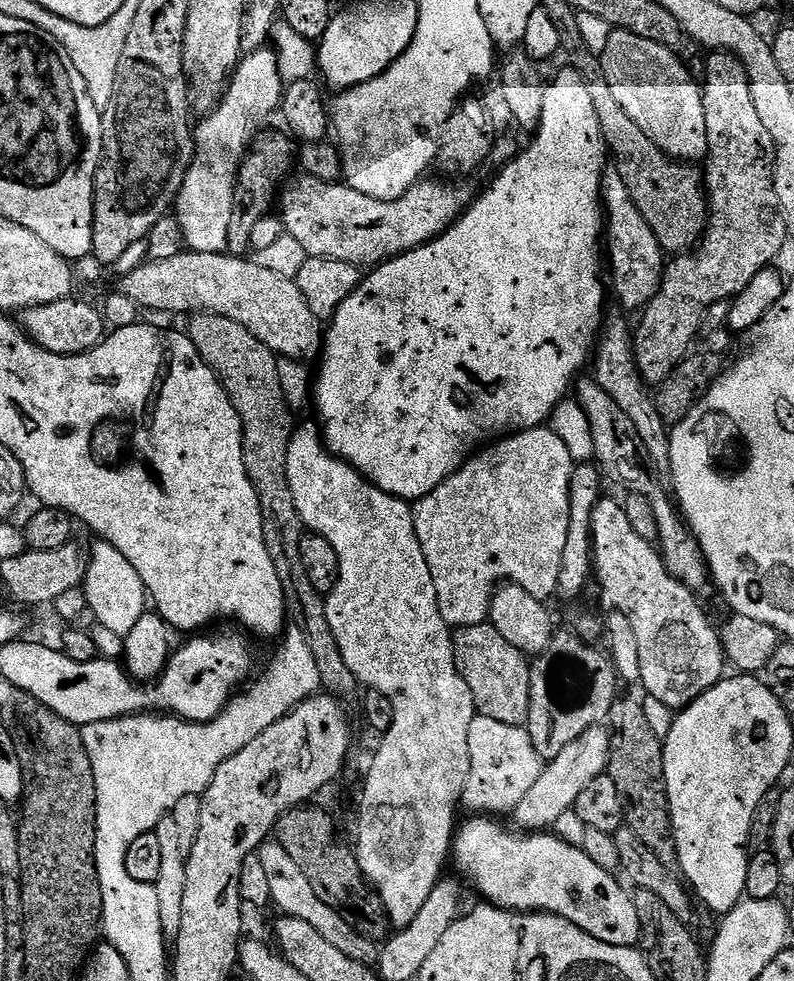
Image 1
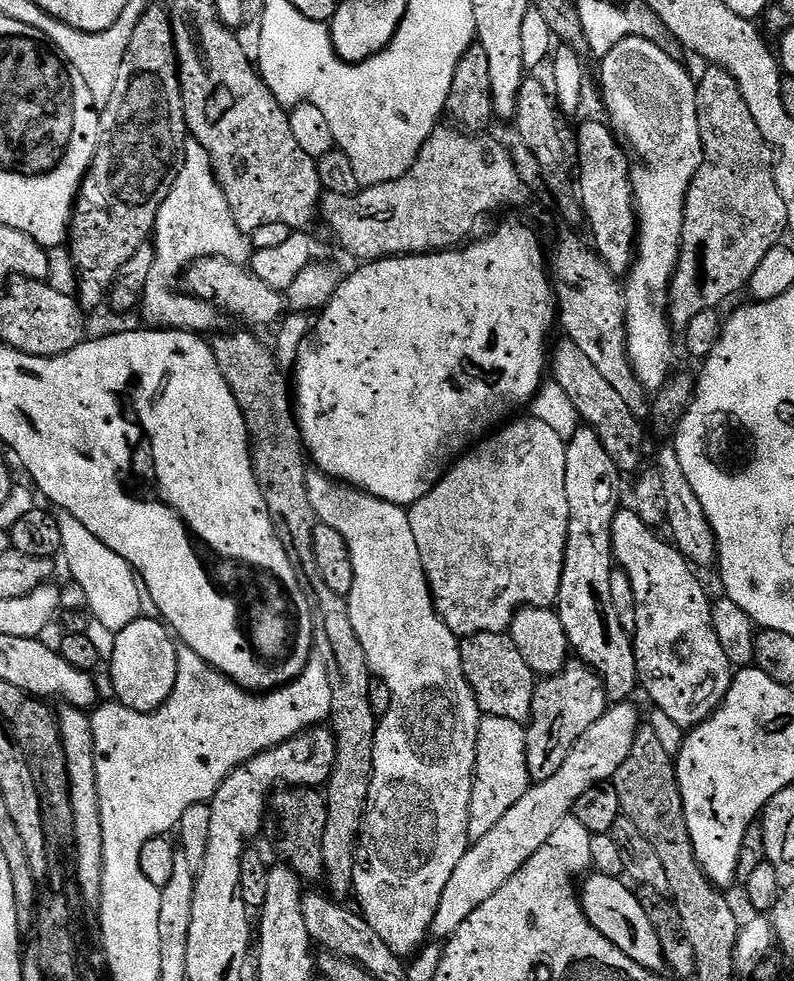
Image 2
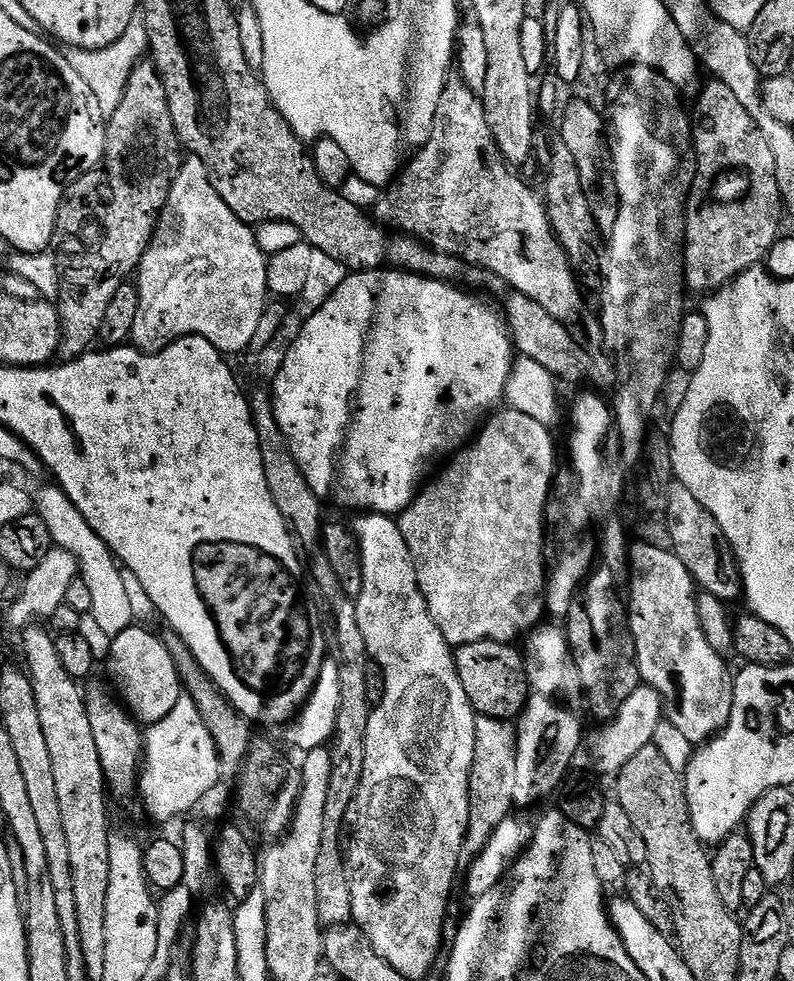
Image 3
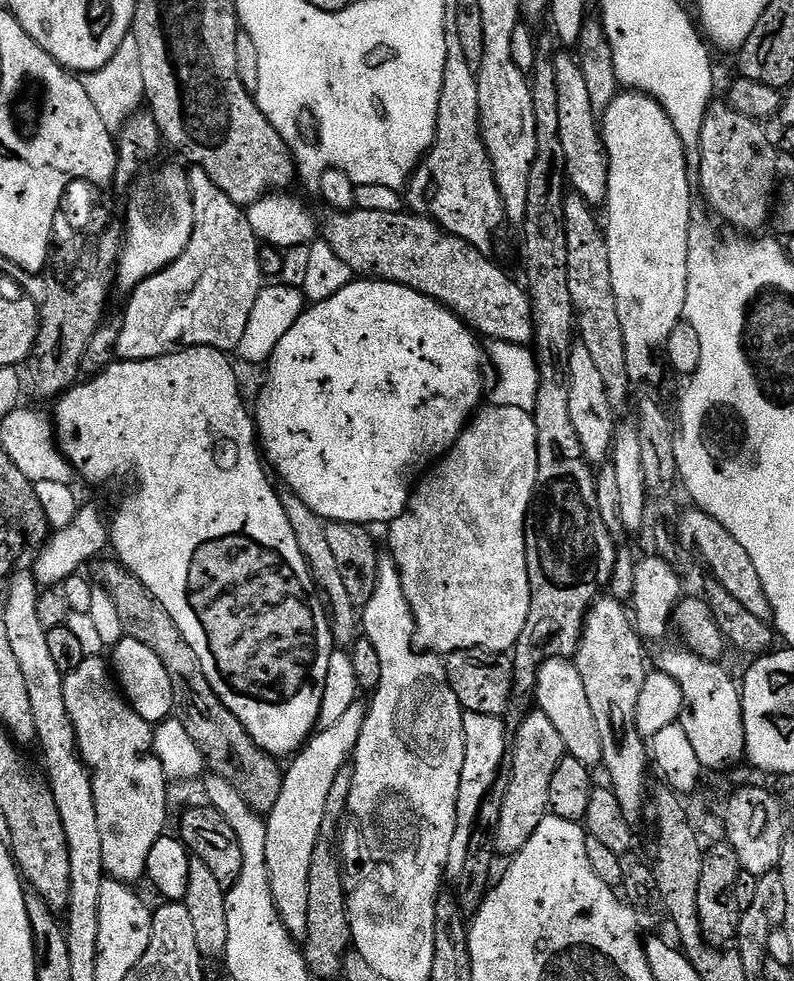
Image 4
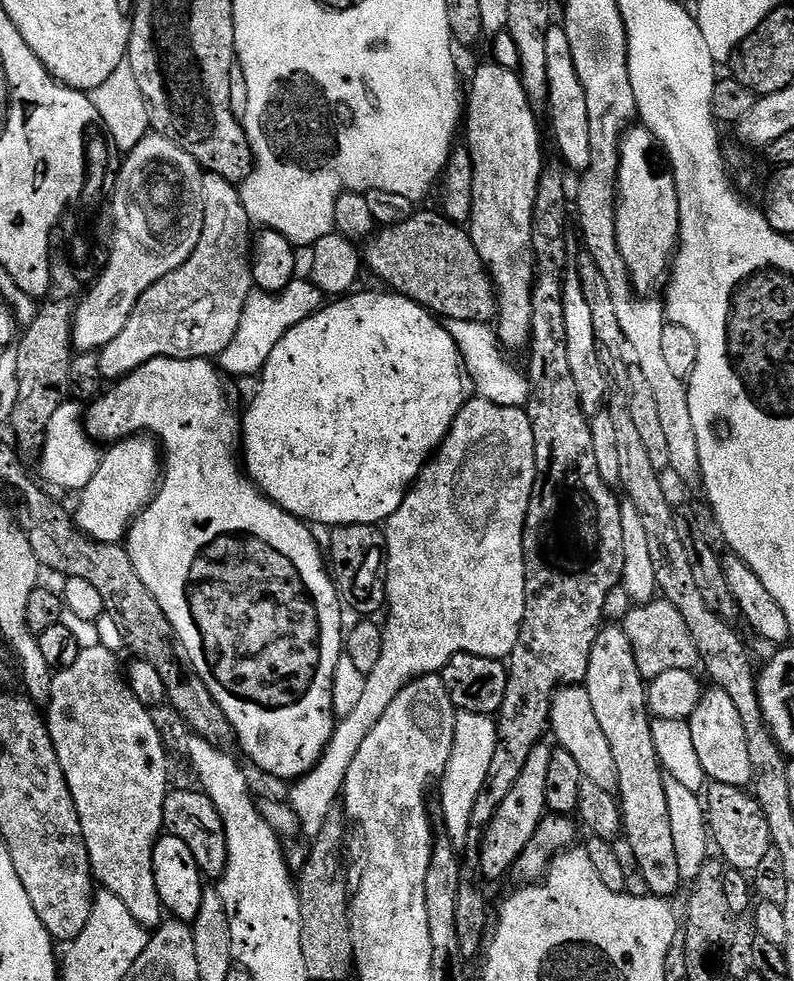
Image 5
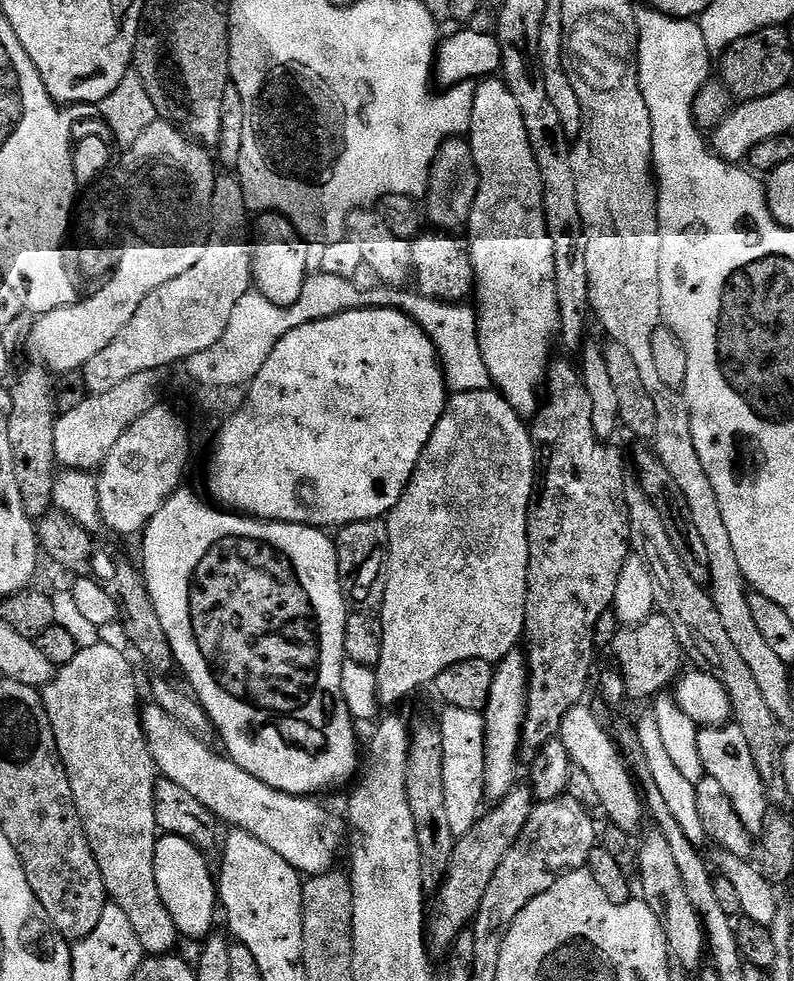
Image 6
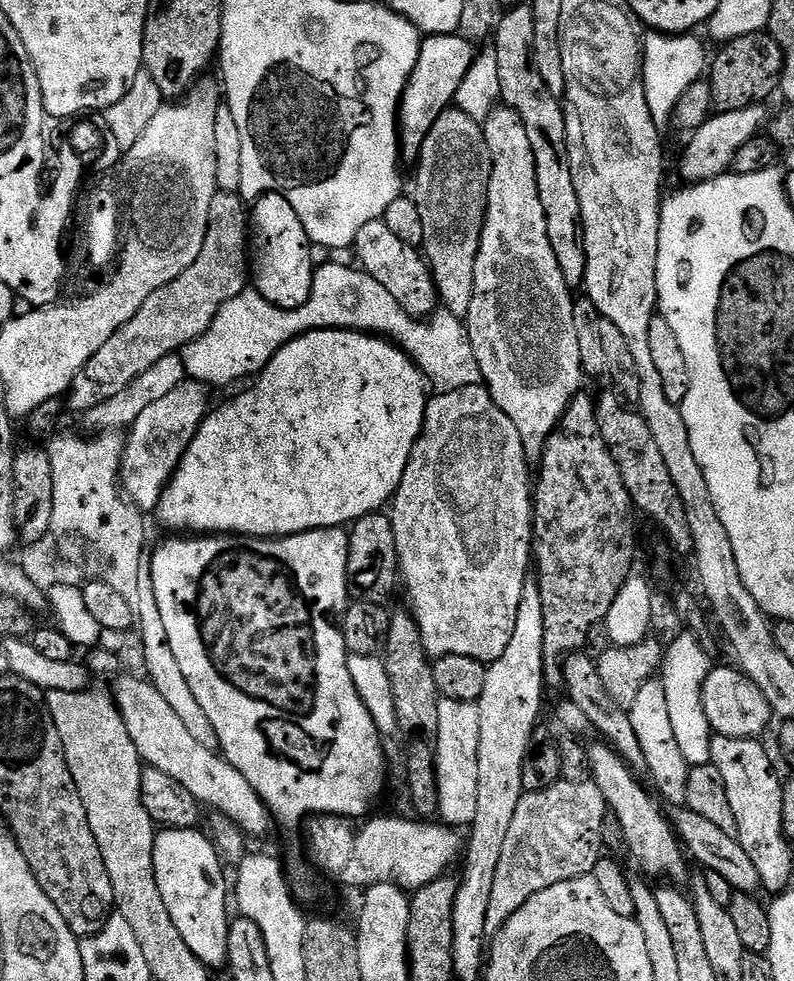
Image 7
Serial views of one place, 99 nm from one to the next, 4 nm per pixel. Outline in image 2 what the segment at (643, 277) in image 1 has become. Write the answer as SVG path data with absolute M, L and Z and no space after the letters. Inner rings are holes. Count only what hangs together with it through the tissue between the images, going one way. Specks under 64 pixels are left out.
M603 119L588 120L580 128L576 136L576 144L580 147L580 176L578 172L578 195L584 206L586 228L592 231L591 247L596 255L606 262L606 270L618 278L627 277L638 255L638 209L636 196L632 193L632 169L629 153L625 145L618 139L615 131Z

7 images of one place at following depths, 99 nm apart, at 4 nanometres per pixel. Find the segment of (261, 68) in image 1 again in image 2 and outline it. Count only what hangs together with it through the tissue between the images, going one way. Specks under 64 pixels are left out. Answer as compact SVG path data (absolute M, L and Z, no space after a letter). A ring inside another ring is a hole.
M188 139L184 153L184 165L178 174L178 182L174 190L170 190L170 198L162 204L158 212L154 247L156 257L150 270L150 278L146 278L142 313L149 320L149 325L160 330L179 330L197 334L215 333L220 324L221 309L215 304L199 300L196 295L176 289L176 279L183 277L186 270L192 268L197 261L217 259L229 260L230 263L244 266L249 263L249 237L238 230L238 222L234 222L234 214L230 210L230 202L226 202L226 194L222 194L222 186L216 180L216 172L210 162L210 154L197 140Z

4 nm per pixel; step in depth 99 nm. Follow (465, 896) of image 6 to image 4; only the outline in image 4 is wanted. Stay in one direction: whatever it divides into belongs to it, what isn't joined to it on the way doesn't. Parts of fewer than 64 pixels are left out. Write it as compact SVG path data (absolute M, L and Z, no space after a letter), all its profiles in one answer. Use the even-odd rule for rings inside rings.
M538 710L529 711L515 729L514 743L510 748L512 776L507 777L508 785L502 798L496 831L496 850L501 857L517 856L522 846L534 838L534 830L538 830L538 826L542 826L545 818L550 815L550 782L554 778L554 770L558 770L565 755L562 734L558 734L554 722L550 722L550 718Z

